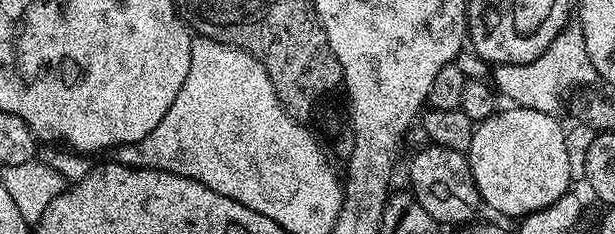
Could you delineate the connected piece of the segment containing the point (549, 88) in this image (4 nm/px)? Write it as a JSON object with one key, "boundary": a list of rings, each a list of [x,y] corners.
{"boundary":[[[568,25],[537,57],[528,63],[500,63],[493,71],[493,86],[500,96],[508,100],[508,104],[537,109],[537,113],[549,113],[558,116],[563,107],[563,98],[574,87],[587,87],[596,82],[597,76],[589,61],[589,53],[585,53],[585,37],[578,25]]]}

